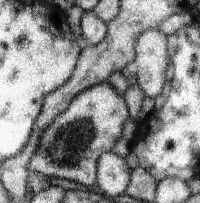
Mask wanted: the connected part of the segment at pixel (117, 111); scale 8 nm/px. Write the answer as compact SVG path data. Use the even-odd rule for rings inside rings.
M105 82L87 88L76 95L69 107L55 117L41 134L39 145L29 162L30 171L93 187L97 181L97 160L103 152L113 151L128 116L124 96L111 84Z

